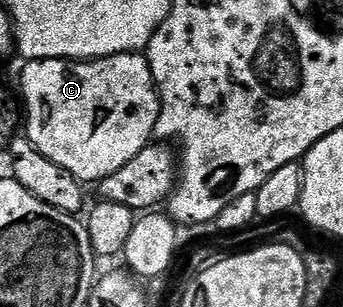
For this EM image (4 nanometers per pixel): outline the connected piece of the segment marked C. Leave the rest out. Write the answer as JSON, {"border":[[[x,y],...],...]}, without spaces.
{"border":[[[143,52],[97,57],[94,61],[42,59],[30,61],[20,73],[24,113],[28,116],[26,136],[39,153],[74,175],[81,183],[99,183],[114,175],[153,140],[160,114],[160,97]]]}

